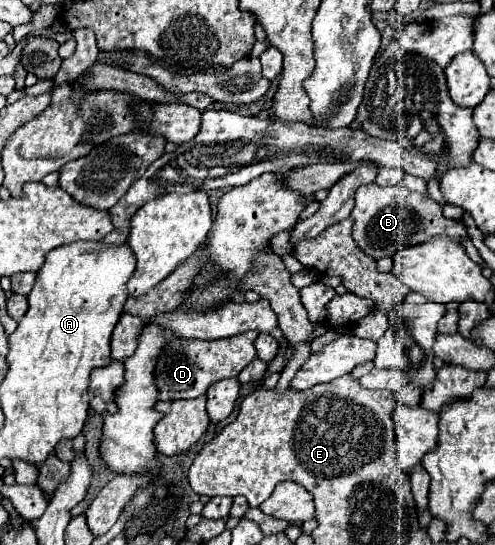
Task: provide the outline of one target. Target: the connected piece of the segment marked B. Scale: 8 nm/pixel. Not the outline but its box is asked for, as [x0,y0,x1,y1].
[351,183,467,259]

